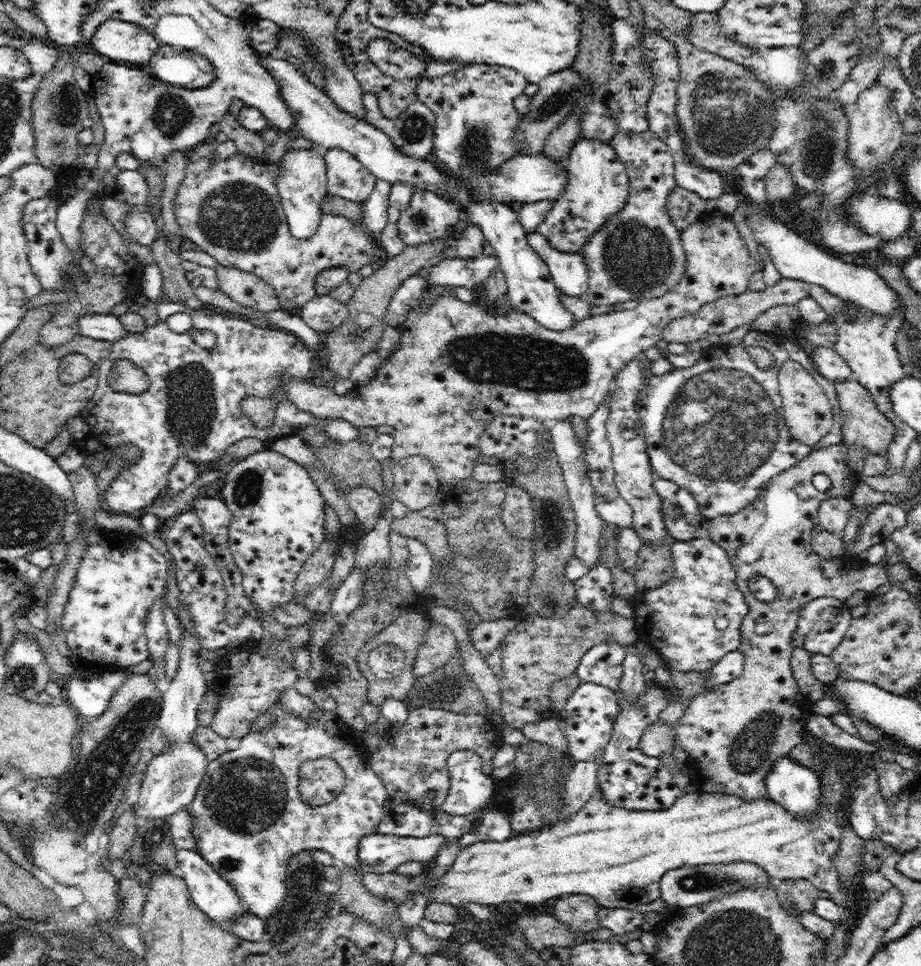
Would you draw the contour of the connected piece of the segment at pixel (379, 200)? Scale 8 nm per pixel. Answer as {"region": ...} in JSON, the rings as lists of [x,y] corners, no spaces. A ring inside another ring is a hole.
{"region":[[[376,178],[376,184],[372,194],[363,202],[364,228],[371,234],[377,242],[380,234],[387,228],[388,223],[388,206],[391,184]]]}

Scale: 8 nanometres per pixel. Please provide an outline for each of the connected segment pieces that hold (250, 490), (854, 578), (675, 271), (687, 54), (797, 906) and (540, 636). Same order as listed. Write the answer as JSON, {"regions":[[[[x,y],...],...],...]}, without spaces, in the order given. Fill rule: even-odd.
{"regions":[[[[271,448],[239,459],[225,478],[222,501],[232,514],[228,526],[228,548],[232,551],[238,569],[242,571],[242,586],[246,601],[249,601],[248,612],[256,619],[258,614],[272,616],[274,608],[290,603],[293,586],[302,565],[325,541],[325,498],[304,467]]],[[[842,442],[822,449],[814,449],[804,460],[784,470],[782,474],[774,476],[766,484],[763,494],[759,495],[749,505],[749,508],[740,510],[736,515],[719,516],[710,519],[708,536],[720,548],[726,551],[736,573],[738,588],[743,592],[748,614],[744,616],[740,626],[741,643],[739,649],[745,656],[742,674],[730,683],[721,685],[711,692],[700,692],[686,702],[687,706],[678,722],[678,725],[664,725],[657,721],[650,724],[642,738],[640,749],[648,757],[661,758],[673,754],[674,748],[680,746],[689,757],[689,777],[694,787],[706,792],[724,793],[734,795],[744,800],[758,800],[767,798],[765,788],[766,776],[772,771],[774,763],[781,760],[799,743],[803,743],[801,731],[805,730],[810,703],[800,691],[798,682],[792,675],[792,634],[797,632],[797,624],[800,618],[800,608],[808,604],[810,600],[820,597],[834,597],[845,600],[857,590],[866,591],[868,594],[876,592],[882,584],[890,582],[889,572],[885,563],[870,564],[866,560],[853,561],[853,569],[848,563],[836,564],[836,558],[822,558],[811,545],[812,528],[819,523],[818,512],[822,500],[826,498],[850,498],[859,477],[846,463],[848,446]],[[815,474],[827,474],[831,480],[831,487],[824,491],[818,491],[812,485],[812,477]],[[751,576],[765,576],[771,580],[779,592],[779,598],[765,604],[759,604],[752,599],[748,590],[748,582]]],[[[650,129],[646,132],[616,132],[610,143],[627,170],[629,192],[624,208],[614,218],[610,218],[583,248],[583,258],[589,275],[589,288],[584,299],[597,307],[615,303],[632,306],[642,300],[660,298],[668,294],[686,272],[681,231],[672,225],[667,209],[669,194],[677,186],[674,161],[668,145]]],[[[665,28],[655,29],[657,34],[673,41],[677,47],[679,58],[680,82],[676,89],[677,105],[676,118],[683,129],[686,141],[687,155],[694,160],[695,164],[716,170],[727,176],[734,175],[744,160],[750,158],[754,152],[766,149],[766,142],[772,136],[776,128],[776,117],[774,117],[774,93],[762,87],[762,81],[750,71],[737,62],[718,56],[718,54],[699,49],[698,47],[682,41],[680,36],[673,37]]],[[[788,879],[776,887],[776,896],[781,907],[794,919],[802,912],[812,912],[819,890],[806,879]]],[[[577,600],[564,616],[519,615],[517,625],[499,644],[503,662],[499,676],[501,717],[505,724],[522,730],[526,724],[550,718],[553,715],[550,691],[558,680],[576,672],[580,659],[589,648],[602,640],[615,640],[626,647],[635,644],[638,636],[634,618],[626,618],[613,610],[596,615]]]]}

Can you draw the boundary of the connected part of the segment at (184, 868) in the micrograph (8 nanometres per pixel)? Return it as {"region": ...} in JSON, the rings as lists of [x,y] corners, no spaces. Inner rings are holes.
{"region":[[[178,849],[176,852],[177,872],[184,879],[196,906],[210,918],[217,920],[221,925],[238,920],[246,911],[236,891],[224,880],[204,858],[196,851]]]}

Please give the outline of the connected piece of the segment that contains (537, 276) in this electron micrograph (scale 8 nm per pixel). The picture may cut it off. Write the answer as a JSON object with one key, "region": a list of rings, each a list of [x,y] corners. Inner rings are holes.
{"region":[[[474,200],[462,208],[468,213],[470,222],[478,226],[485,240],[495,248],[495,256],[505,275],[508,297],[514,310],[530,315],[540,326],[548,330],[568,330],[576,324],[576,317],[564,308],[559,298],[549,267],[530,245],[528,235],[521,224],[519,215],[508,202],[495,200]]]}

